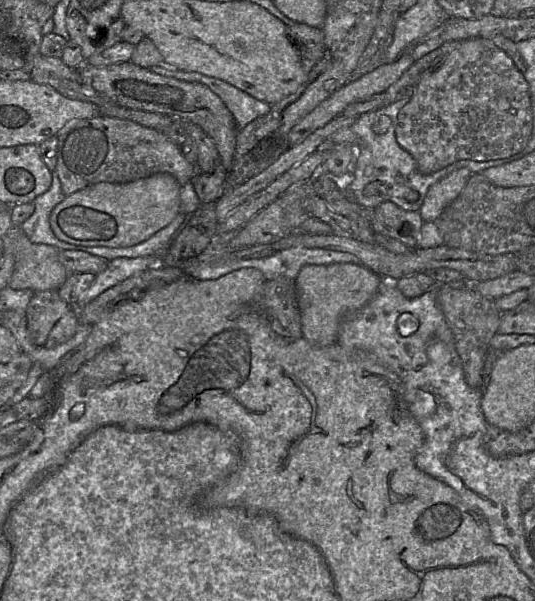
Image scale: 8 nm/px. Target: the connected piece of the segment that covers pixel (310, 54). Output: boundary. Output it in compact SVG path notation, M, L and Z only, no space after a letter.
M295 23L295 25L288 27L288 34L302 58L314 63L323 58L326 46L321 28Z

